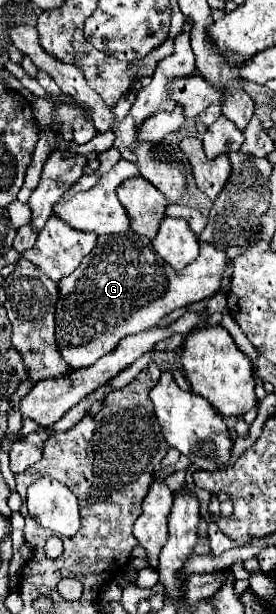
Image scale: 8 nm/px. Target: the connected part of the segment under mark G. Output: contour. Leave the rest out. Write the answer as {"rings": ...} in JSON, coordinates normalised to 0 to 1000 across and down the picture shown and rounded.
{"rings":[[[489,376],[438,379],[424,386],[409,383],[359,386],[344,406],[315,419],[301,419],[293,432],[250,451],[236,451],[214,461],[214,490],[199,507],[199,552],[228,588],[243,588],[257,604],[337,594],[359,581],[409,572],[446,549],[547,536],[576,529],[576,523],[605,510],[779,480],[786,474],[801,474],[815,432],[822,432],[815,409],[793,409],[772,399],[728,393],[721,393],[721,419],[656,441],[627,441],[598,425],[583,425],[583,419],[569,419],[547,393],[533,386],[496,383]]]}

